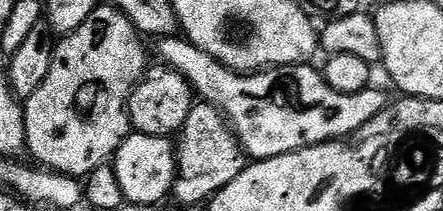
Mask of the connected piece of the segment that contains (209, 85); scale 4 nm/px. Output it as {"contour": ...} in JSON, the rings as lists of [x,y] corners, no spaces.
{"contour":[[[162,37],[158,44],[159,54],[166,61],[164,63],[184,76],[202,101],[222,113],[230,122],[242,149],[254,161],[346,139],[389,104],[386,96],[375,86],[366,87],[359,93],[338,92],[311,64],[272,67],[247,75],[226,68],[188,39]]]}

